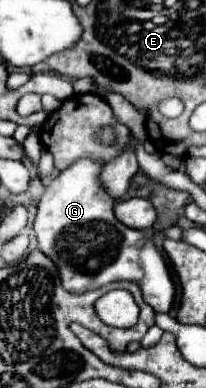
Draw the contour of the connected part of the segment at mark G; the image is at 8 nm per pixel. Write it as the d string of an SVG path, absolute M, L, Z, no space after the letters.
M78 160L62 170L42 194L36 206L34 232L38 248L56 264L68 292L82 294L116 280L130 280L144 292L154 312L170 312L176 298L176 284L156 244L142 230L120 224L114 216L114 200L102 190L98 174L104 162Z

